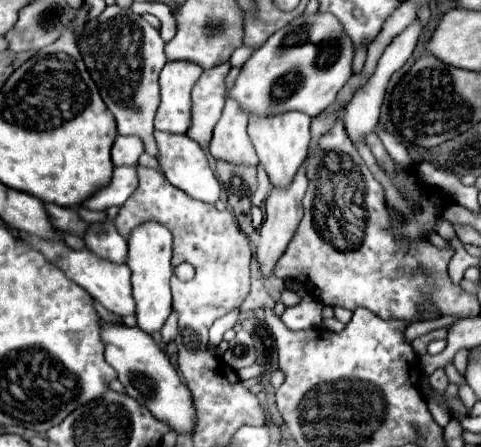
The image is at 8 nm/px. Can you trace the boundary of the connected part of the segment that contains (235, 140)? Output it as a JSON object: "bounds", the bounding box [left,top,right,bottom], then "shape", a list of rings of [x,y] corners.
{"bounds":[209,68,257,166],"shape":[[[231,68],[227,78],[225,78],[225,108],[215,124],[213,138],[209,144],[211,156],[221,158],[231,164],[247,164],[247,166],[257,166],[257,156],[253,150],[253,144],[247,136],[247,114],[245,110],[229,96],[229,90],[233,88],[233,80],[237,80],[241,72],[239,68]]]}

